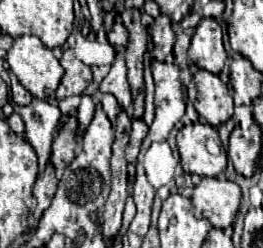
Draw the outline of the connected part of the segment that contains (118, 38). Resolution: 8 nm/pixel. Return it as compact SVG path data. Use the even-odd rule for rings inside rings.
M121 17L115 19L115 25L107 33L107 39L113 47L125 47L129 41L129 33L121 23Z

